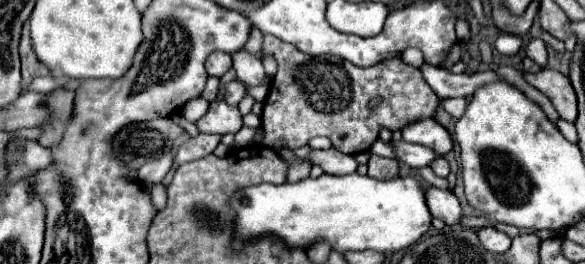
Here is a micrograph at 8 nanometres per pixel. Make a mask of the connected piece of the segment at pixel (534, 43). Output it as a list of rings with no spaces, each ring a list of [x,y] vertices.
[[[532,38],[526,46],[526,56],[532,58],[536,64],[540,64],[542,68],[546,66],[546,60],[548,60],[548,54],[546,54],[546,44],[540,40],[540,38]]]

